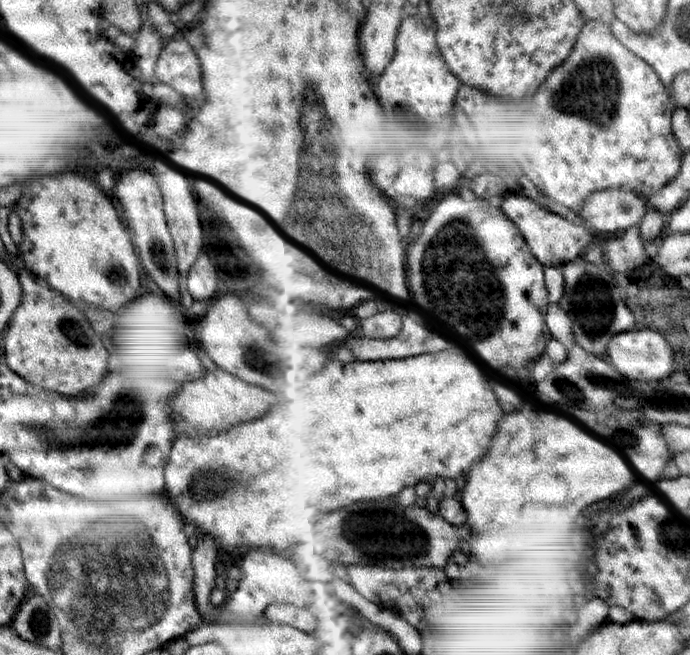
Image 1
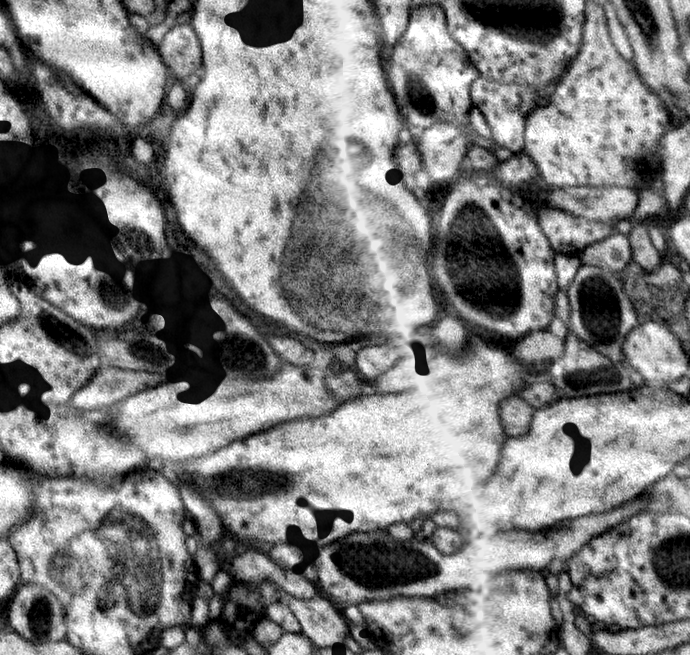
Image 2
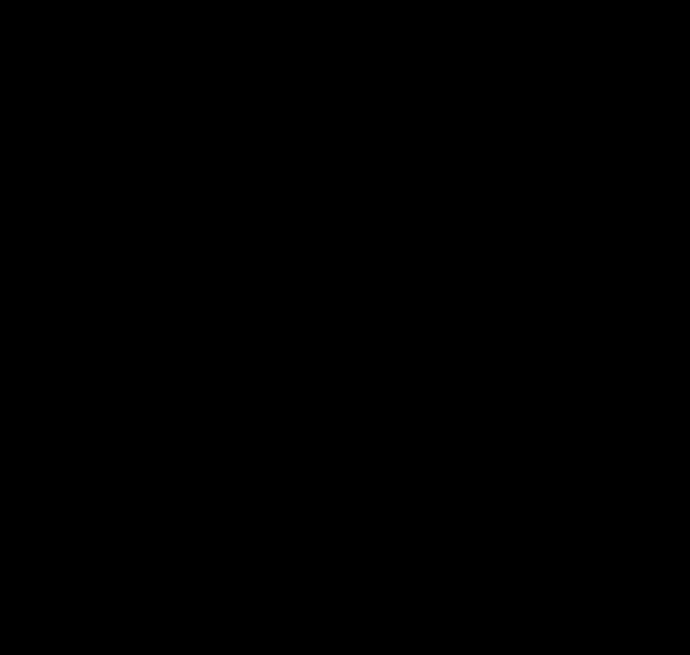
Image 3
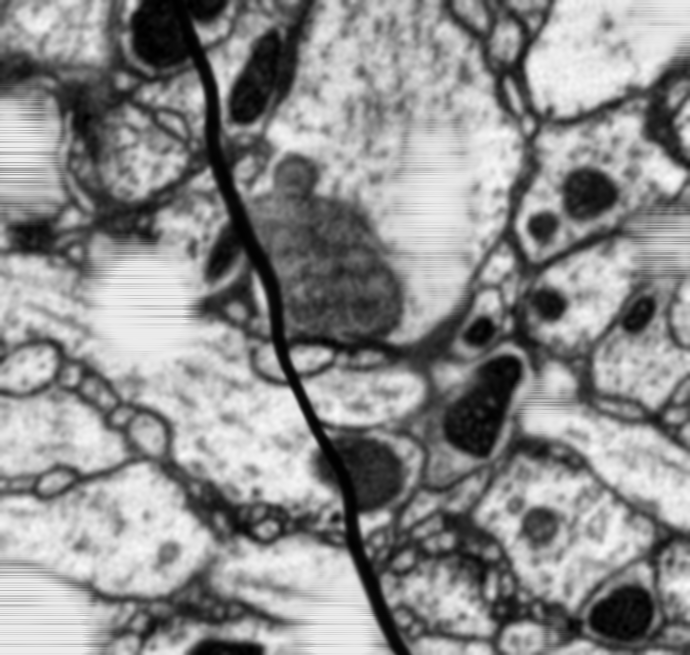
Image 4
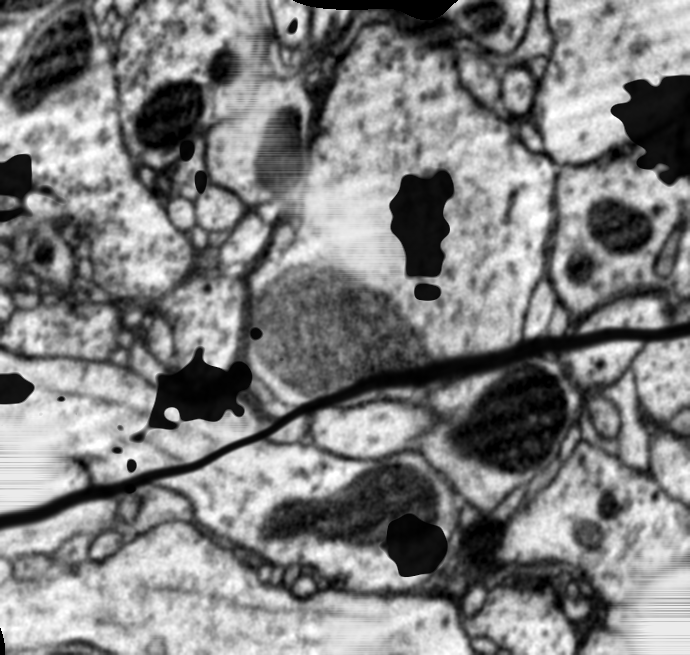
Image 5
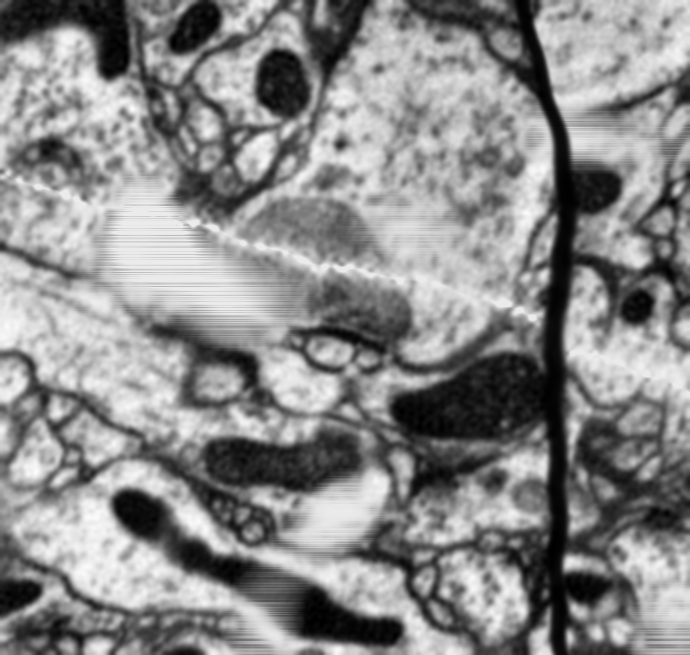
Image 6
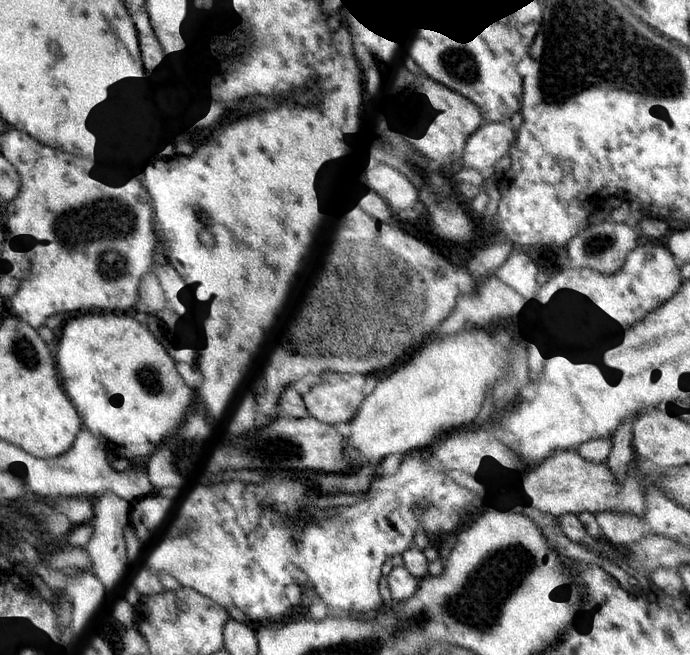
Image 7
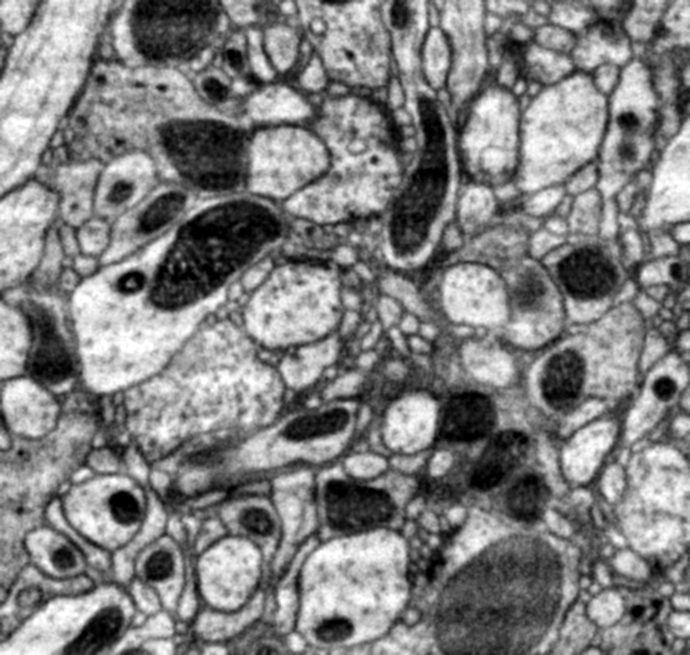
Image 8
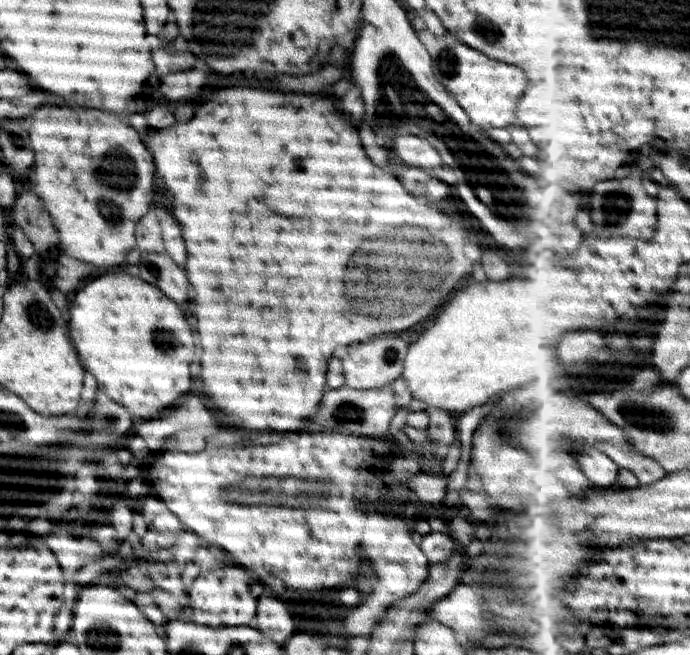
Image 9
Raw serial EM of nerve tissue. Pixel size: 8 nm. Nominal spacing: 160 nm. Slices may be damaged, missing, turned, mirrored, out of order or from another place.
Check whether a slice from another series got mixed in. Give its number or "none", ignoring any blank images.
8

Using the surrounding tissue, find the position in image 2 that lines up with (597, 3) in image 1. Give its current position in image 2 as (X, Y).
(600, 3)

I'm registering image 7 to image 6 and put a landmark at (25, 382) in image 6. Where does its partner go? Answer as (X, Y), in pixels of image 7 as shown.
(626, 433)

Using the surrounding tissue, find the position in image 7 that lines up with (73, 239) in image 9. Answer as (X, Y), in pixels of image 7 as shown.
(65, 282)

